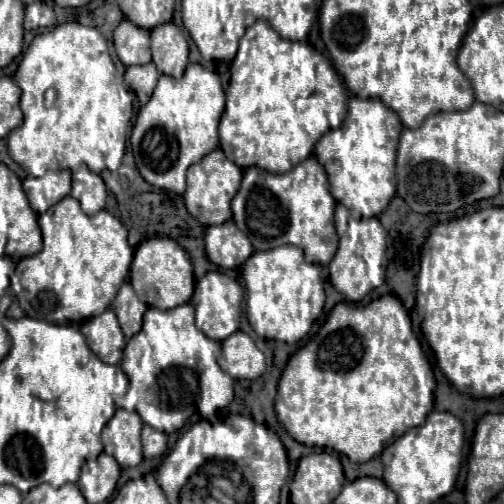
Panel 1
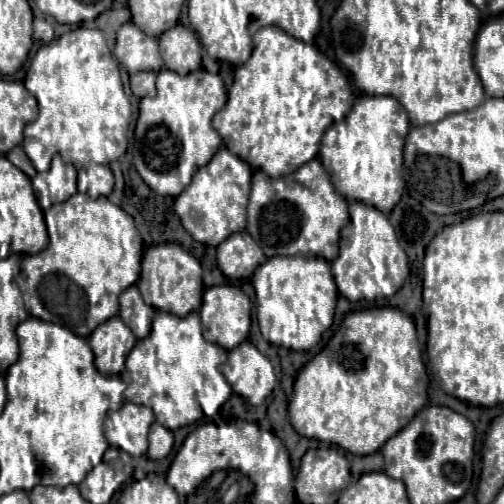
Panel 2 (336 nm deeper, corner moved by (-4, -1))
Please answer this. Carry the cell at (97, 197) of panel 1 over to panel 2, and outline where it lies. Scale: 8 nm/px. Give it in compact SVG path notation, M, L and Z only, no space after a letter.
M90 165L88 167L88 179L90 179L88 195L92 199L98 199L102 195L110 195L112 193L114 175L112 175L108 165Z

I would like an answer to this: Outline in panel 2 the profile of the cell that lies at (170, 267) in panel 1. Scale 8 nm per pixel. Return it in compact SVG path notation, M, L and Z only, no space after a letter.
M180 243L152 245L144 253L142 273L140 273L136 287L140 289L146 305L152 305L160 311L176 313L178 317L184 317L186 313L200 309L202 291L204 291L202 267Z

